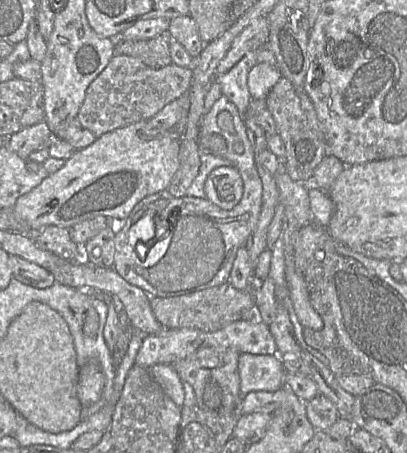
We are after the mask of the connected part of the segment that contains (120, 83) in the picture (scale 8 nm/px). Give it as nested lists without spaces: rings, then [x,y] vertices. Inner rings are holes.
[[[114,55],[104,70],[89,84],[77,119],[84,129],[91,131],[97,138],[117,128],[149,120],[168,103],[188,92],[192,84],[192,76],[192,66],[180,67],[171,63],[162,68],[151,68],[137,58]]]

